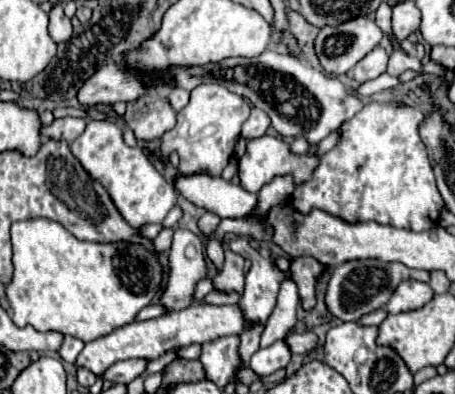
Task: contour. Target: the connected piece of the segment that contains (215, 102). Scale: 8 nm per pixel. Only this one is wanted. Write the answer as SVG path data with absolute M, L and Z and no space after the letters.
M205 83L205 85L199 85L191 91L191 101L185 105L185 109L181 109L177 113L177 125L169 131L169 133L163 133L161 137L161 153L165 157L169 157L173 151L177 151L179 155L179 171L183 175L195 175L195 173L207 173L211 177L219 177L221 171L225 169L225 165L229 163L231 155L233 155L233 147L235 147L235 141L239 139L239 133L241 133L241 125L247 121L249 117L249 103L237 95L237 93L231 93L229 89L221 87L221 85L211 85L211 83Z

